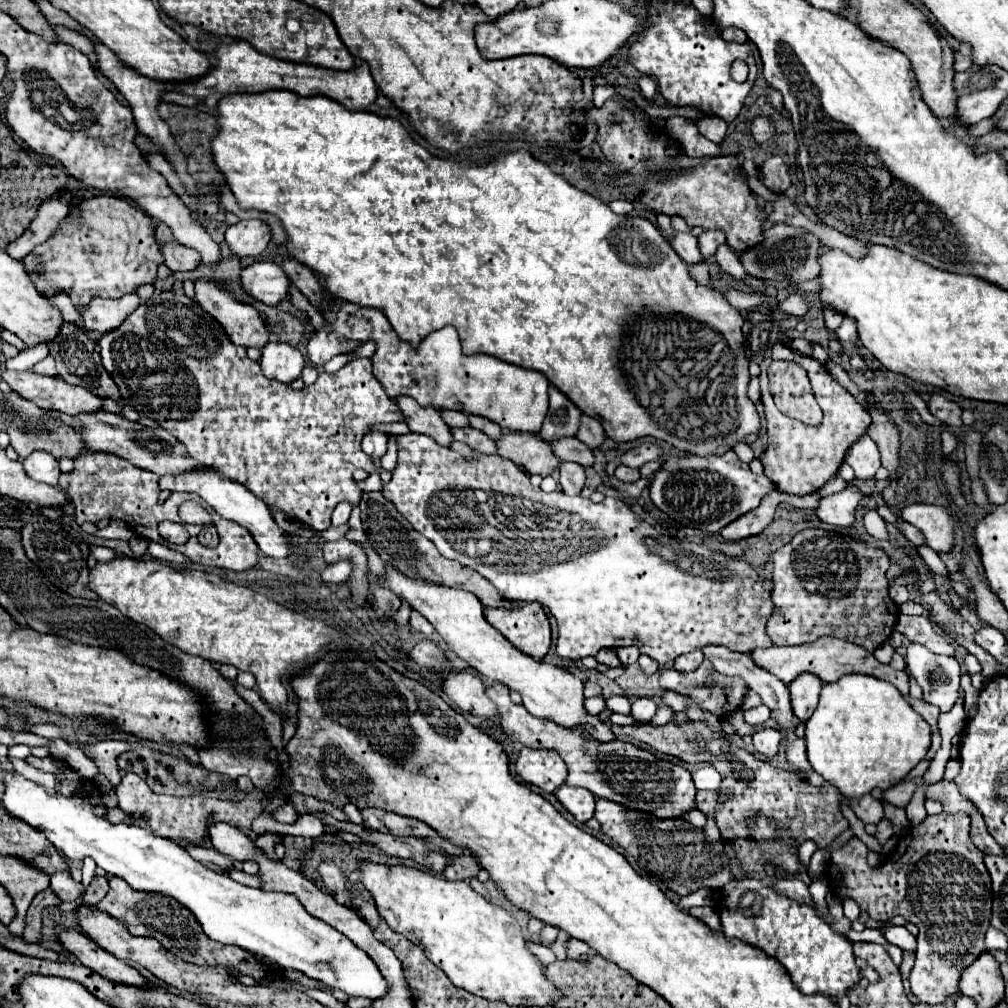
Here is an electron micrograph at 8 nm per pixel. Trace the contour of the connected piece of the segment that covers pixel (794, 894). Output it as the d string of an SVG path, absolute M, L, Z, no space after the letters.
M781 878L781 880L777 880L777 884L773 884L773 888L779 894L783 894L783 896L787 896L787 898L799 902L799 904L805 904L805 906L811 906L811 908L817 910L815 902L813 902L813 898L811 898L811 894L807 890L807 884L803 884L797 878Z

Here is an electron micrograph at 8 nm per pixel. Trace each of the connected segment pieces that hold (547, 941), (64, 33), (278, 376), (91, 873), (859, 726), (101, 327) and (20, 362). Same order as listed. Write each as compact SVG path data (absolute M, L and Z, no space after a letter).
M545 924L545 926L543 926L543 930L539 932L539 936L541 936L541 946L551 946L558 933L558 928L549 926L549 924Z
M52 25L52 28L62 42L73 46L76 50L79 50L80 52L83 52L85 55L87 55L93 68L99 71L97 56L89 39L73 30L62 26Z
M271 340L261 348L259 364L267 378L291 384L295 378L301 376L305 358L295 346L291 346L287 342Z
M86 857L83 860L82 866L83 866L82 870L81 870L82 871L82 883L86 889L95 876L95 871L96 871L97 865L92 858Z
M847 674L847 676L839 678L839 682L823 684L819 706L813 712L813 716L807 720L805 740L807 740L807 756L809 756L809 762L811 762L813 770L817 774L821 774L829 784L833 784L843 796L847 796L847 798L861 798L861 796L877 790L877 788L879 790L887 790L887 788L895 786L899 780L903 780L925 758L925 754L927 754L927 750L931 746L931 730L929 730L929 724L911 708L911 704L907 702L907 698L903 694L899 694L899 690L895 690L895 686L891 686L891 682L883 682L879 678L869 678L867 674Z
M127 294L123 298L91 298L87 306L79 306L77 312L83 318L83 326L87 330L97 330L101 334L117 328L127 314L131 314L139 306L139 296L137 294Z
M39 344L34 347L28 347L17 354L15 357L6 361L5 366L10 369L11 367L25 367L25 370L31 369L37 362L43 360L49 355L47 344Z

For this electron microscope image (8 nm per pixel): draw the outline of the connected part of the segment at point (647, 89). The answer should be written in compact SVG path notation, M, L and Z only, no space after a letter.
M643 75L638 82L638 86L642 95L648 101L652 101L652 96L648 95L655 95L657 93L657 84L655 81L653 81L653 78L649 78L649 76Z

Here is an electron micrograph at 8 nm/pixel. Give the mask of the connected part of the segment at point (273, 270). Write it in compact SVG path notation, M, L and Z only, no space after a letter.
M267 260L255 262L241 270L243 288L259 302L277 306L289 292L289 276L283 272L281 264Z

